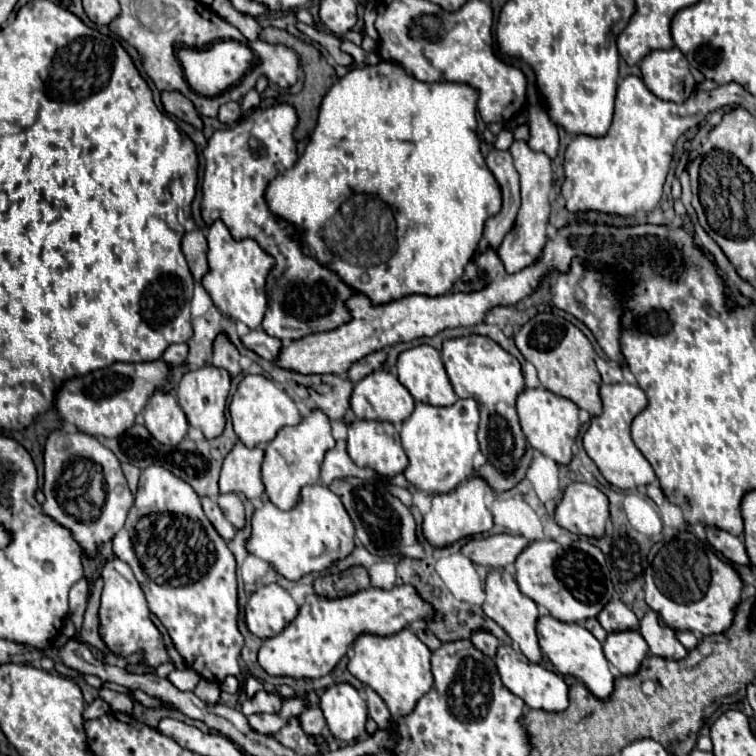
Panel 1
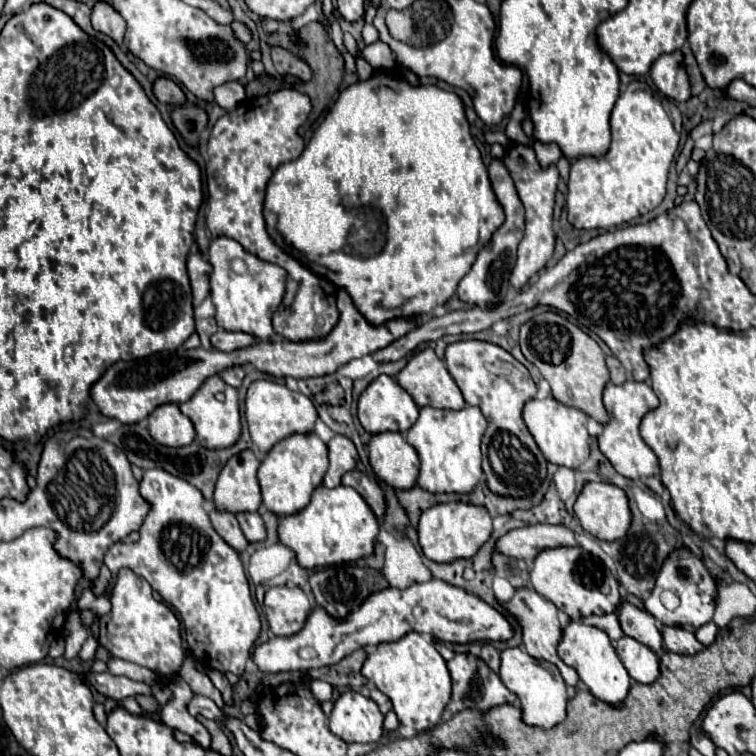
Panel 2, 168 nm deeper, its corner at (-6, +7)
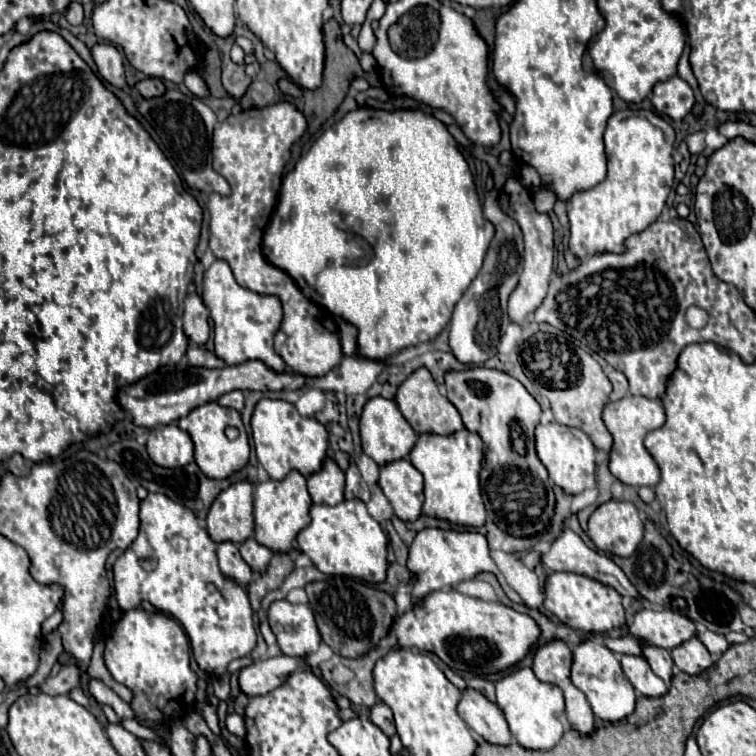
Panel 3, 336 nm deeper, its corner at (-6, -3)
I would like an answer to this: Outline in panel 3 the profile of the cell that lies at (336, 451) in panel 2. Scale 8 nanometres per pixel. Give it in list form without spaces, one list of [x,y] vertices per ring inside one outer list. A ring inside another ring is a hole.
[[[327,458],[323,470],[307,478],[307,488],[309,488],[313,504],[335,506],[343,500],[345,474],[331,458]]]

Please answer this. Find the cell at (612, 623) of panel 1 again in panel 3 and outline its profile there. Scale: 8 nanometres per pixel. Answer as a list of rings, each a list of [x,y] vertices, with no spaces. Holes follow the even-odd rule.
[[[643,646],[643,654],[651,666],[651,670],[665,680],[665,684],[671,684],[673,678],[673,658],[669,650],[663,648],[651,648],[651,646]]]

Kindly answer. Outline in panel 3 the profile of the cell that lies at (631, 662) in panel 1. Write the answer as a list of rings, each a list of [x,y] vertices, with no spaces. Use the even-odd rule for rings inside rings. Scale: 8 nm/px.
[[[623,656],[621,666],[623,666],[625,676],[629,678],[629,682],[635,686],[635,690],[641,696],[657,698],[657,696],[663,696],[669,690],[667,684],[657,674],[653,674],[653,670],[649,668],[649,664],[647,664],[645,658]]]

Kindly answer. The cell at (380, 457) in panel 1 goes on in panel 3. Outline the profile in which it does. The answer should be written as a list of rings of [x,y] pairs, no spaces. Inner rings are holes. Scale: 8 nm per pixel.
[[[395,460],[381,466],[379,486],[393,506],[397,518],[403,522],[415,522],[421,516],[423,506],[423,476],[413,468],[409,460]]]

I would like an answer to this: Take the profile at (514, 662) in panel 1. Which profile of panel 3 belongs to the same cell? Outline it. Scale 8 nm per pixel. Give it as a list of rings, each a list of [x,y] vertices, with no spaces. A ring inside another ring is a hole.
[[[521,668],[501,678],[495,684],[495,688],[497,688],[495,704],[501,708],[517,744],[521,744],[527,750],[549,750],[561,740],[563,722],[559,716],[565,712],[565,702],[563,692],[557,686],[537,680],[531,668]]]

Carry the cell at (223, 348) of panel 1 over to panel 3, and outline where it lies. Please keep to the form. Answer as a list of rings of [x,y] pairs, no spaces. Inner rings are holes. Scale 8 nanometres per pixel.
[[[241,390],[227,392],[227,394],[223,394],[217,402],[219,402],[223,408],[235,408],[237,412],[241,412],[241,410],[243,410],[243,392],[241,392]]]

